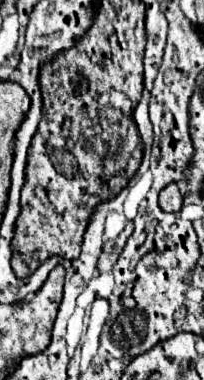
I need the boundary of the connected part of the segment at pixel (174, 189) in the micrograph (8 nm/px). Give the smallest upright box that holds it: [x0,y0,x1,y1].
[159,184,183,212]

